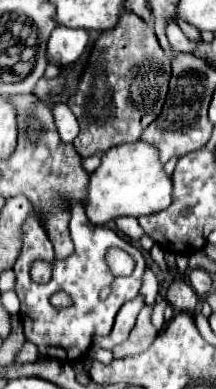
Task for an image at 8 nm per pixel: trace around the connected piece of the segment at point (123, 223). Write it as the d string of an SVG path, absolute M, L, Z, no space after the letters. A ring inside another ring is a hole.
M120 216L120 218L116 218L114 222L116 222L118 230L124 232L124 234L126 234L128 238L132 238L132 240L140 240L140 236L144 234L144 230L138 226L138 220L132 218L132 216Z

